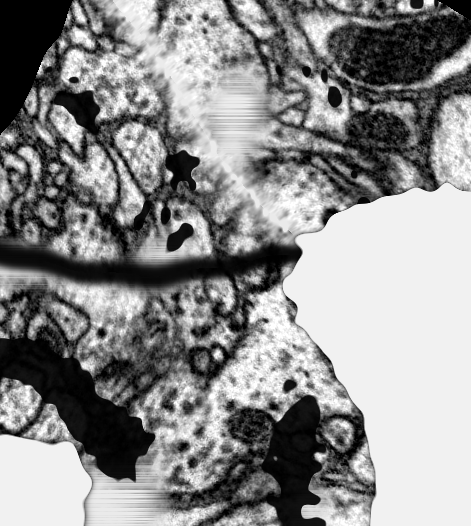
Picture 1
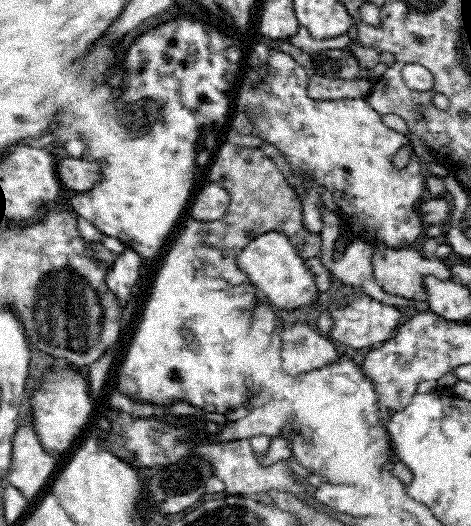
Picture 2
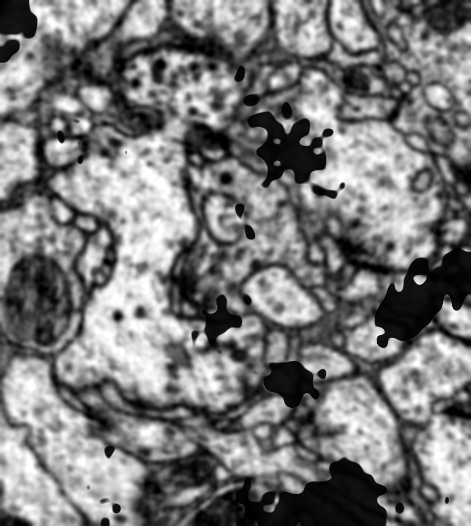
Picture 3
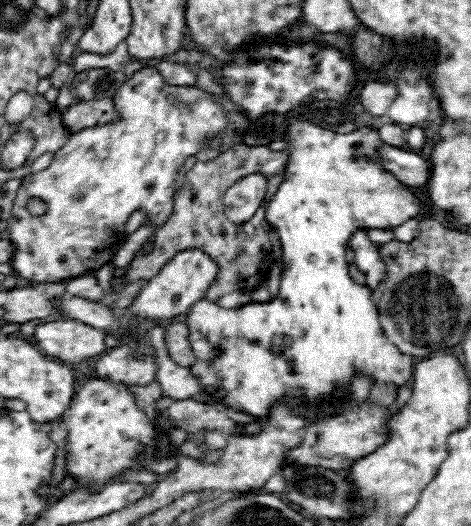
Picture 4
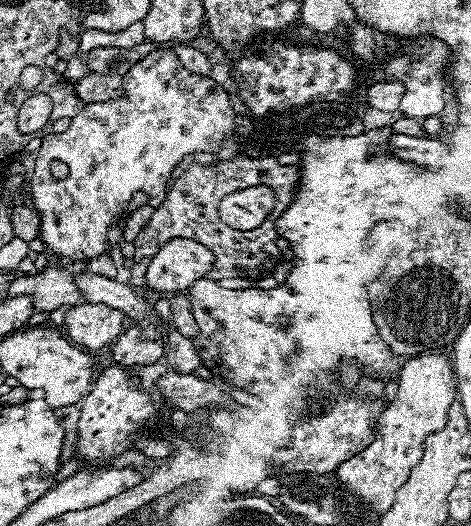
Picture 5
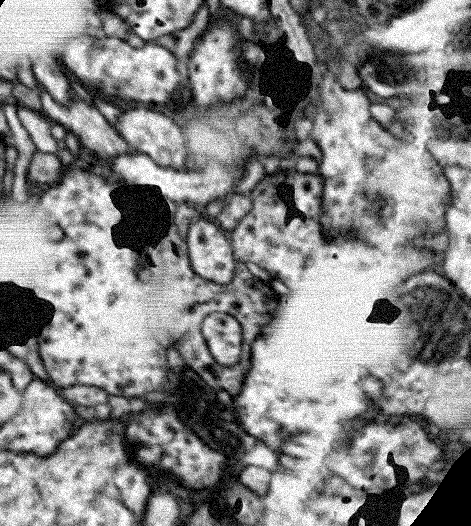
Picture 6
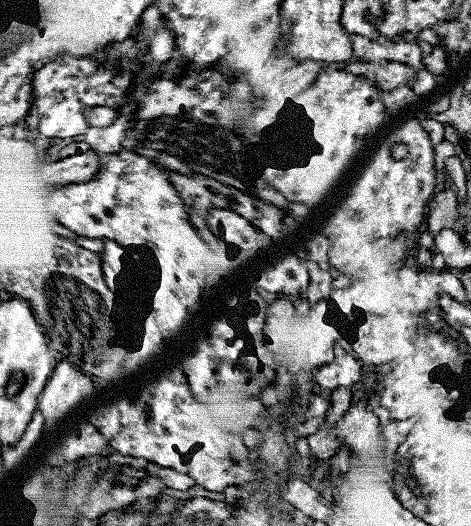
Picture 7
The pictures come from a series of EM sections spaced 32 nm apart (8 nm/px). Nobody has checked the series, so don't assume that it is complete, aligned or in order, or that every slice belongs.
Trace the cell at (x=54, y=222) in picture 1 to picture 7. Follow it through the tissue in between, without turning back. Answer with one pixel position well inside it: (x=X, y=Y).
(x=443, y=210)

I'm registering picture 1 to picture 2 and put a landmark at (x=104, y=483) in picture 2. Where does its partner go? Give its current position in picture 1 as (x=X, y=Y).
(x=459, y=169)

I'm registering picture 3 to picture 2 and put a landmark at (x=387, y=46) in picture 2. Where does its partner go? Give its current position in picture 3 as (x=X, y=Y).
(x=409, y=65)

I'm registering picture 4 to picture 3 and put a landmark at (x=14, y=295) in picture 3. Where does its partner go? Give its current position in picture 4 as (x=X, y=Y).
(x=450, y=303)

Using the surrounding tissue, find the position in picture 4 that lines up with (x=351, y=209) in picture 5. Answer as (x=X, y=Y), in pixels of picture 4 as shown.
(x=334, y=205)

